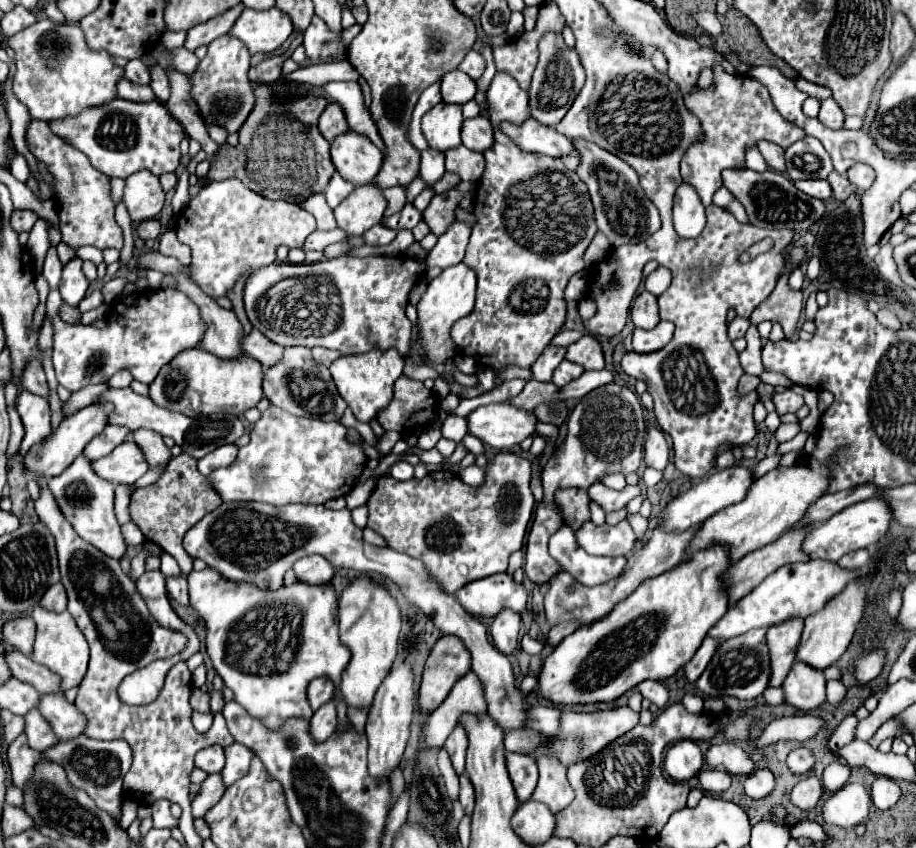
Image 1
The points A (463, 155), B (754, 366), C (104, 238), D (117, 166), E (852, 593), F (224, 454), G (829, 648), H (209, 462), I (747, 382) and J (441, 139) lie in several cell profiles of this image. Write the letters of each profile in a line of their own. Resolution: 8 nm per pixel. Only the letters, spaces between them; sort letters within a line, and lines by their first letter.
A
B
C
D
E G
F H
I
J

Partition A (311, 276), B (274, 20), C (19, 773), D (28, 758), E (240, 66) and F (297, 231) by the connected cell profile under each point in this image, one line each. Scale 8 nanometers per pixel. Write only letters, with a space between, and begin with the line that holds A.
A
B
C D
E
F

